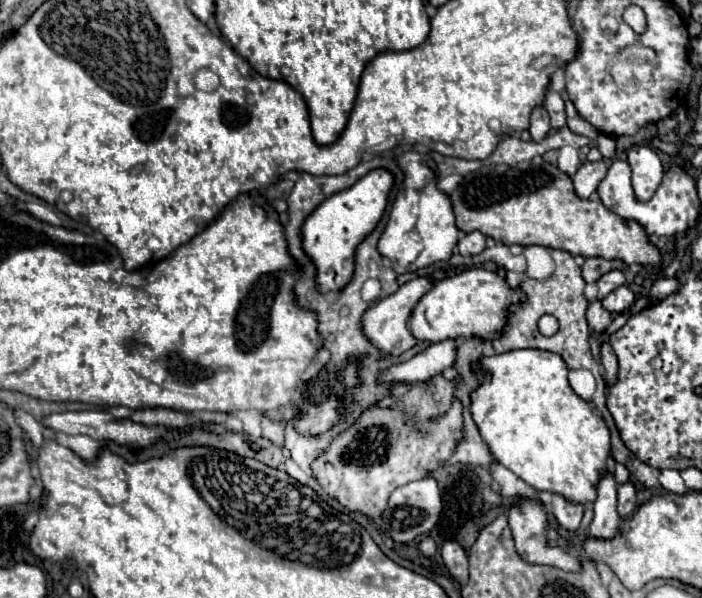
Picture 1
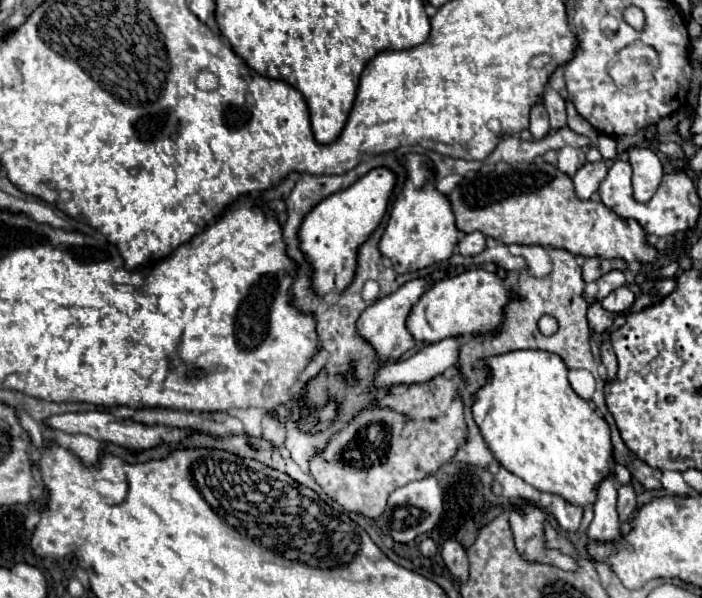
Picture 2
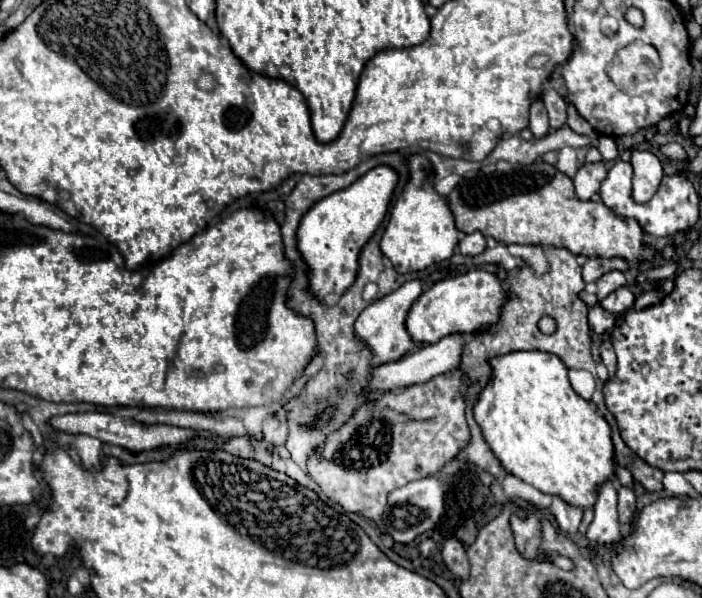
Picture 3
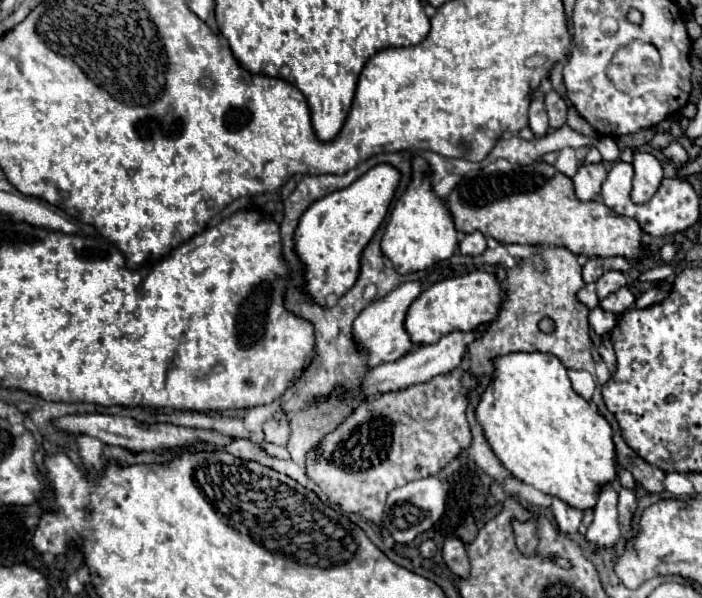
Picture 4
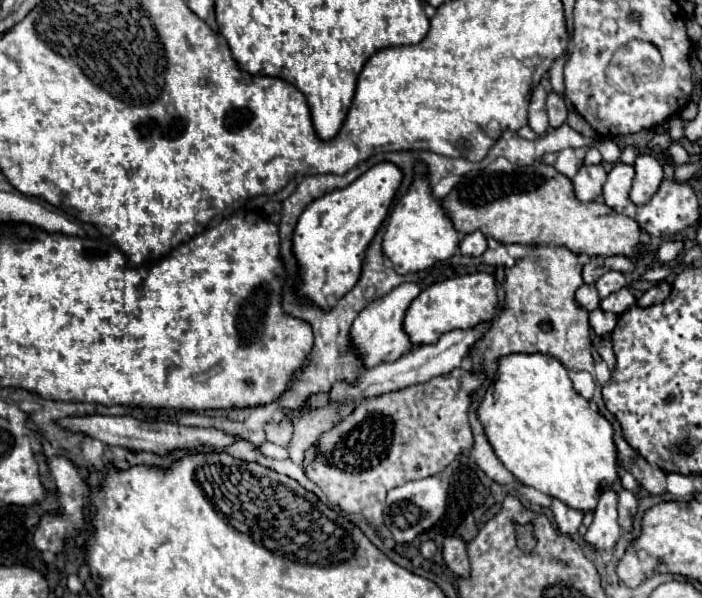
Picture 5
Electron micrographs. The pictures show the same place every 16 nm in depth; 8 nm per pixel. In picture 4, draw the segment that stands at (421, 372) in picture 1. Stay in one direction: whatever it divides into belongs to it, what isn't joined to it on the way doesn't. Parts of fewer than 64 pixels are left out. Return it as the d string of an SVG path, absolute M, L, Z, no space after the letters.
M482 330L476 332L454 332L454 334L446 334L444 338L440 338L436 344L426 344L420 346L418 350L402 356L396 362L388 362L388 364L380 364L376 368L372 368L366 374L366 382L360 390L358 396L372 396L372 394L384 394L384 392L392 392L392 390L400 390L400 388L408 388L412 384L420 384L420 382L428 382L430 378L438 376L438 374L448 374L450 370L458 368L462 364L462 356L464 356L464 348L480 334Z

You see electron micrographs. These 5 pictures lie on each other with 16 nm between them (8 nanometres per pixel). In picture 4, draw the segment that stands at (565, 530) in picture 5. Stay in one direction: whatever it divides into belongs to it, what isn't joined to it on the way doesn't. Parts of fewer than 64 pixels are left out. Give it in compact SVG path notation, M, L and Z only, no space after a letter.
M554 498L550 510L558 522L560 532L564 532L564 534L576 534L578 532L578 526L582 522L582 510L580 508L572 508L566 502L562 502L560 498Z

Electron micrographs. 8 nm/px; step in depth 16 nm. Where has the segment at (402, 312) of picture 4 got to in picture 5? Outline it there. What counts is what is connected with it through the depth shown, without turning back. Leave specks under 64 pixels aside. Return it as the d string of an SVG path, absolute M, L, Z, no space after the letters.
M406 282L406 284L400 284L398 288L394 288L390 294L370 302L358 314L358 318L352 324L350 338L352 338L356 352L366 356L366 368L374 368L376 364L382 364L382 362L394 362L404 352L412 350L412 342L408 338L408 334L404 332L404 314L418 294L420 294L420 286L416 282Z

